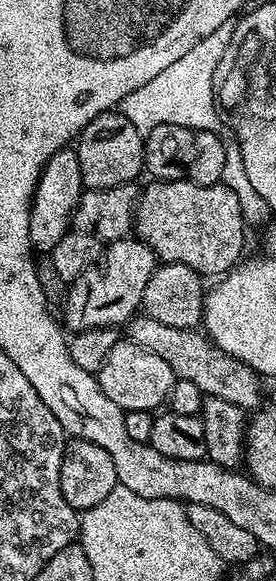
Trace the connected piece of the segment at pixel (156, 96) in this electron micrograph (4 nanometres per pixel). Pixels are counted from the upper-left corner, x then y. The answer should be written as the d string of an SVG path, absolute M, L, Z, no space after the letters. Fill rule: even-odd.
M226 25L215 29L195 49L183 53L179 61L174 61L168 69L163 69L156 77L151 77L147 85L139 85L119 104L121 114L135 125L142 133L155 129L155 125L183 125L187 129L220 132L223 127L221 112L213 99L213 78L215 69L219 69L219 61L223 61L223 52L231 45L233 27Z

